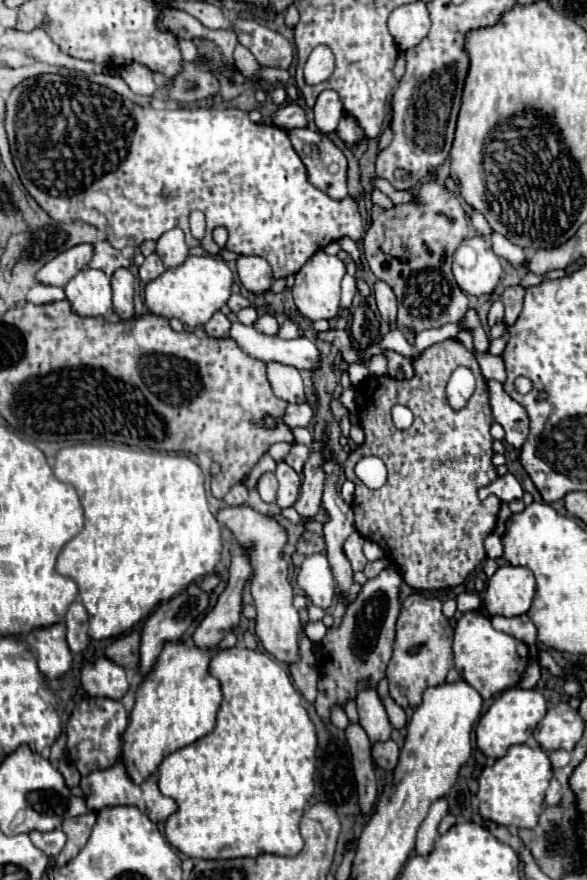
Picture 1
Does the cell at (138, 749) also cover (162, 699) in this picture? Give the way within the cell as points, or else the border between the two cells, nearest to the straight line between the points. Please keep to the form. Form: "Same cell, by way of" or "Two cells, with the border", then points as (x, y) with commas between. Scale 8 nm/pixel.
Same cell, by way of (159, 730)

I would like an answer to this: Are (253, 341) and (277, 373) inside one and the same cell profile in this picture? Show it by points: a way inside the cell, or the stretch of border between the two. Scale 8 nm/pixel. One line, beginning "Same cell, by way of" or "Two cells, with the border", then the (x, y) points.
Two cells, with the border (266, 364), (270, 361), (277, 361), (278, 363), (283, 363), (284, 365), (291, 365), (292, 367), (296, 367), (296, 369), (299, 369), (303, 372)

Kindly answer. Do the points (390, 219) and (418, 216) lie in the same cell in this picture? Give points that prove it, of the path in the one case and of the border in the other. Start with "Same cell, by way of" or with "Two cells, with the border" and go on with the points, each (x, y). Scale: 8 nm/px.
Same cell, by way of (405, 231)

